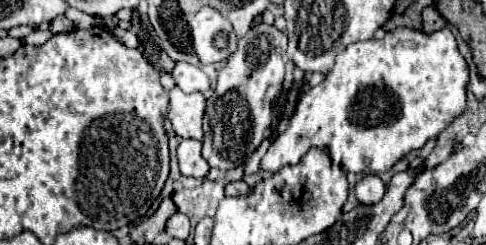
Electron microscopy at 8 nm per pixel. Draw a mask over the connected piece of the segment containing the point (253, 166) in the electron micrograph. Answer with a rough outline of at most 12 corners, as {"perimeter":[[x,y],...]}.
{"perimeter":[[264,139],[259,148],[248,158],[244,175],[259,170],[260,161],[271,144]]}

